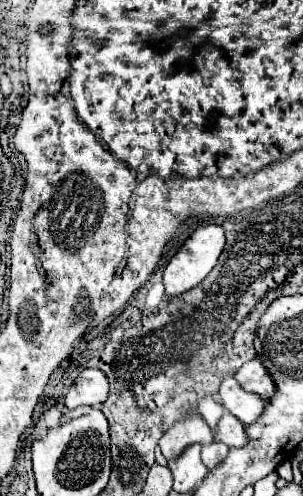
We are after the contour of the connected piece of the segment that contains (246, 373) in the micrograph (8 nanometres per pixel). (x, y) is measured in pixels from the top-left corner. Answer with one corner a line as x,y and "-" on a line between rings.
259,358
243,364
241,370
237,370
235,378
245,390
251,390
261,398
271,398
275,394
275,382

